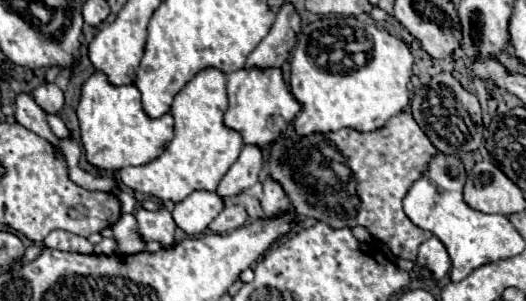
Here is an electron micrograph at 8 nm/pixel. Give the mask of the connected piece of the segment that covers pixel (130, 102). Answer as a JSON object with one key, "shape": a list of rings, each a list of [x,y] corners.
{"shape":[[[95,72],[81,88],[77,118],[85,158],[89,164],[101,170],[117,172],[125,166],[145,166],[159,158],[173,138],[171,114],[163,114],[163,118],[157,120],[147,118],[139,102],[139,90],[133,84],[111,86],[99,72]]]}

